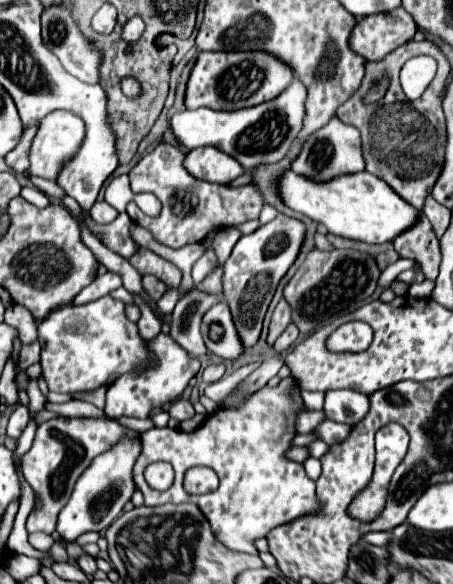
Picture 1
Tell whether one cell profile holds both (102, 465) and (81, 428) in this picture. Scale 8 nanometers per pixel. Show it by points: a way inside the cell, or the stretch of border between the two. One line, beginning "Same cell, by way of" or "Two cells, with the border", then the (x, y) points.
Two cells, with the border (56, 530), (58, 515), (67, 505), (77, 480), (91, 465), (91, 462), (97, 456), (103, 454), (103, 452), (108, 452), (124, 437), (139, 438)

